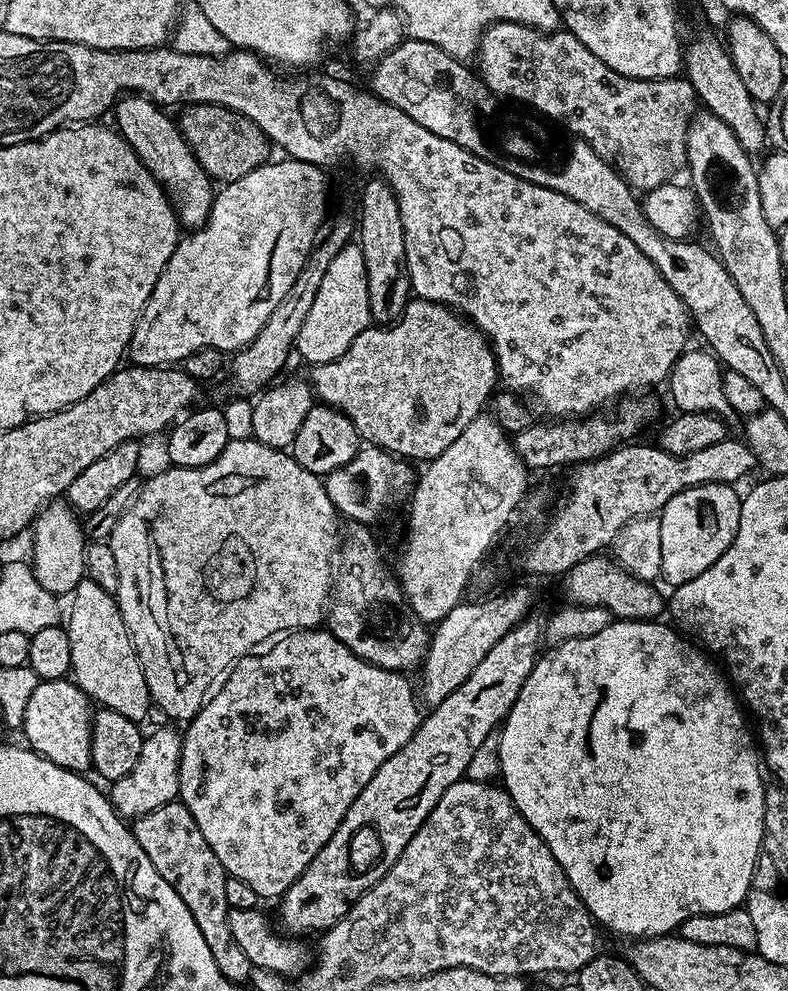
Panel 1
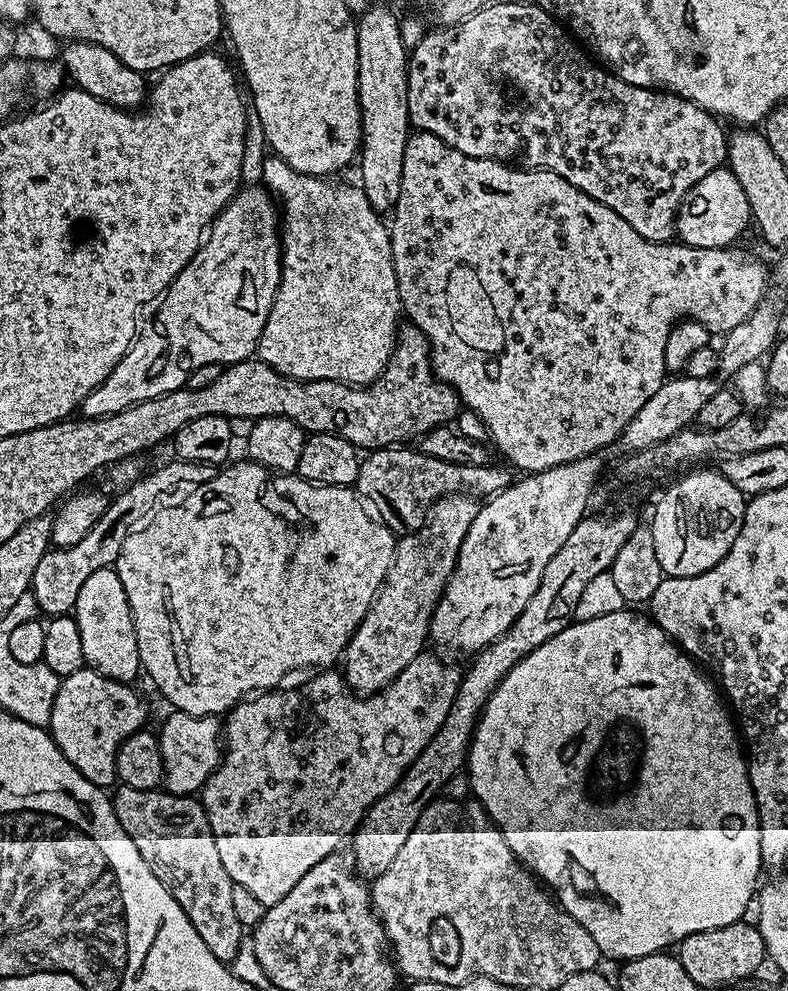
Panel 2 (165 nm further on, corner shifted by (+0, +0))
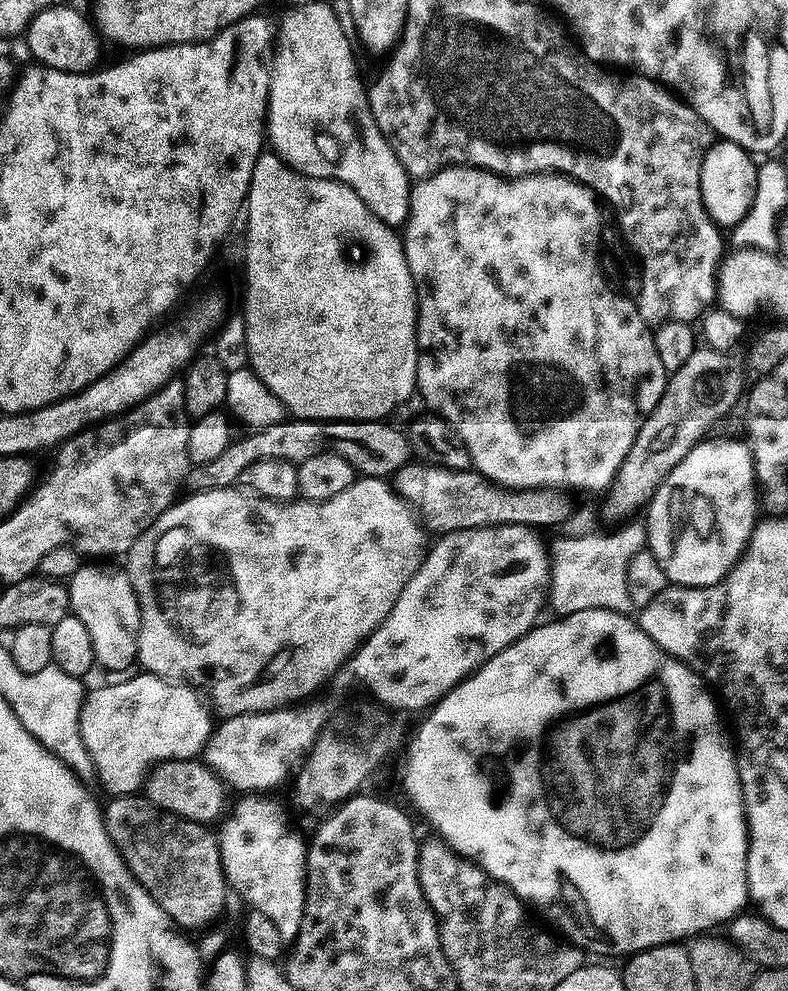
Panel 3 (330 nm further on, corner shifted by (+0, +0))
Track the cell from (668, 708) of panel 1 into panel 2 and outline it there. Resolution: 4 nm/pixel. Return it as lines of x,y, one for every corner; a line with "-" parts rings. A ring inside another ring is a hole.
625,610
602,614
602,618
576,620
554,634
550,642
542,642
538,650
526,654
522,662
515,664
504,675
492,691
492,697
485,702
466,757
471,795
499,828
510,850
514,850
521,864
537,880
547,885
556,903
566,909
570,918
590,930
590,938
598,942
601,957
613,956
617,962
663,953
679,945
690,934
737,923
743,917
740,915
747,910
748,903
749,908
753,903
762,873
760,819
737,725
717,685
701,671
697,661
671,640
655,620
647,615
639,616
636,612
639,611

